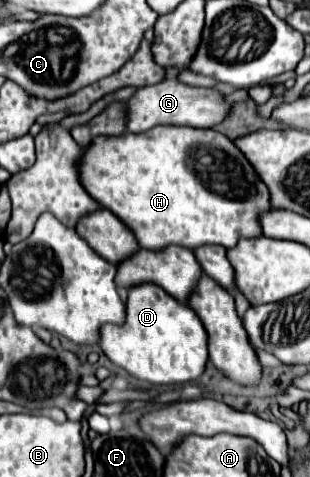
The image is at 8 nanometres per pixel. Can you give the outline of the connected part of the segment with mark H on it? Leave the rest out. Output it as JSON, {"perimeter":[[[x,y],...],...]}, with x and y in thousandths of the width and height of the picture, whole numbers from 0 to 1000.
{"perimeter":[[[519,262],[448,283],[313,287],[268,321],[261,379],[281,405],[294,405],[326,434],[365,442],[474,526],[526,526],[545,514],[603,518],[616,526],[648,514],[719,514],[745,522],[771,497],[848,497],[842,451],[881,438],[861,388],[835,375],[797,329],[752,296],[687,270]]]}

